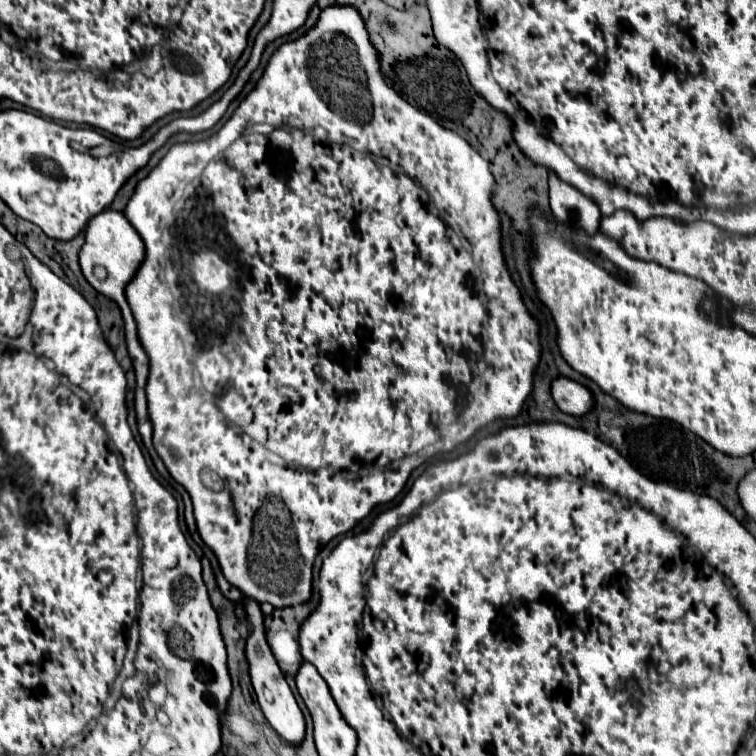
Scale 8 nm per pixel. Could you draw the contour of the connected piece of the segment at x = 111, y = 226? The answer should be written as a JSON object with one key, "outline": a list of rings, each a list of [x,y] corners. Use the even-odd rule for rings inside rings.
{"outline":[[[105,210],[101,214],[97,214],[95,218],[89,220],[87,224],[87,230],[85,230],[85,244],[79,252],[79,264],[81,264],[81,270],[83,270],[83,276],[87,278],[87,282],[103,296],[111,298],[119,310],[121,310],[121,316],[123,316],[123,322],[125,322],[125,338],[127,338],[127,350],[129,350],[129,356],[133,360],[133,368],[135,368],[135,378],[137,378],[137,384],[135,384],[135,410],[137,410],[137,426],[139,426],[139,434],[145,442],[145,446],[149,448],[151,444],[151,420],[149,420],[149,414],[147,414],[147,400],[145,400],[145,382],[147,382],[147,372],[149,372],[149,364],[147,364],[147,354],[143,350],[143,346],[139,344],[137,340],[137,330],[135,330],[135,320],[133,320],[133,314],[127,306],[127,300],[125,300],[125,286],[127,282],[135,276],[137,272],[137,256],[139,256],[139,264],[141,264],[141,254],[145,254],[145,246],[143,246],[143,240],[139,238],[139,234],[135,232],[135,228],[129,224],[129,220],[123,216],[123,212],[115,212],[115,210]],[[93,266],[105,266],[107,268],[107,280],[97,280],[93,276]]]}

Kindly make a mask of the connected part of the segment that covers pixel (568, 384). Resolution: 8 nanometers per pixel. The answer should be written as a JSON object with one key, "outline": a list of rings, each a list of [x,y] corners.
{"outline":[[[559,376],[553,382],[551,394],[553,394],[553,400],[559,406],[559,410],[565,414],[571,414],[571,416],[585,416],[595,406],[595,398],[593,398],[591,390],[565,376]]]}

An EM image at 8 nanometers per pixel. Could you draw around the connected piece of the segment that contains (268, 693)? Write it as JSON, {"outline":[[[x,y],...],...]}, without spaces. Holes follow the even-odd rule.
{"outline":[[[257,630],[251,632],[251,638],[247,638],[245,656],[247,656],[247,662],[249,662],[251,682],[253,682],[253,688],[257,692],[257,700],[259,700],[259,704],[263,708],[263,714],[265,714],[267,722],[271,724],[273,730],[277,730],[277,734],[283,740],[287,740],[289,744],[299,744],[303,740],[303,736],[305,736],[305,718],[303,718],[303,712],[297,706],[297,700],[295,700],[289,684],[285,682],[285,676],[283,676],[275,656],[271,654],[271,648],[267,646],[265,632],[257,632]],[[255,646],[263,648],[263,658],[255,656]]]}

